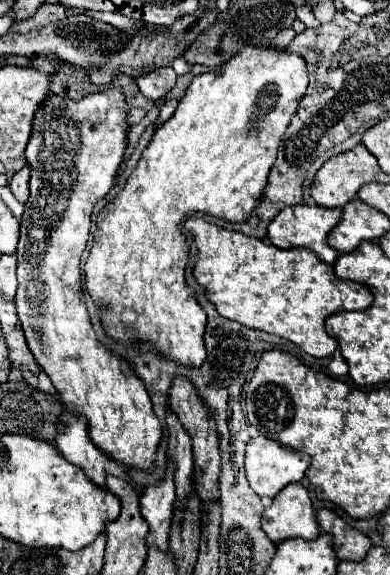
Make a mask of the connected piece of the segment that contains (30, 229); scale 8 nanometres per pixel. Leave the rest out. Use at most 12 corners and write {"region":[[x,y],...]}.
{"region":[[120,89],[48,95],[16,311],[62,407],[152,469],[144,383],[92,329],[80,257],[124,159]]}

